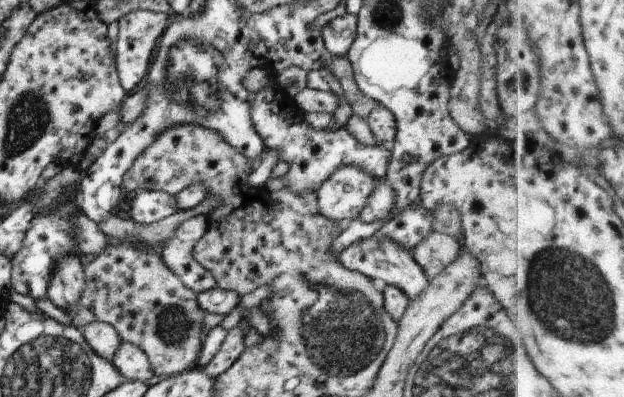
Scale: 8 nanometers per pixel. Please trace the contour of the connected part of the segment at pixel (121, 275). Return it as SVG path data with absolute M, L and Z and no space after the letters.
M110 240L108 246L84 266L84 276L86 288L83 296L80 296L80 300L72 308L64 310L76 328L83 328L91 322L110 324L121 341L135 344L146 353L156 379L196 368L206 333L202 328L205 312L202 312L202 308L198 306L198 294L186 288L182 280L170 272L158 249L131 241Z

